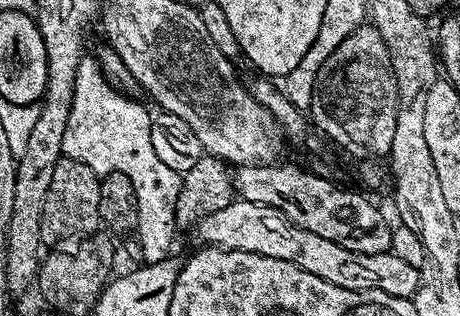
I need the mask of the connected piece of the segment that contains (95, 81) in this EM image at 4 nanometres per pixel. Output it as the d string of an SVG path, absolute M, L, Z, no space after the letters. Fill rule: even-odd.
M91 54L84 55L77 66L69 126L65 126L63 156L89 166L89 170L93 170L100 178L111 172L120 172L129 178L129 182L133 182L133 190L137 190L137 237L139 252L143 255L141 260L143 264L156 264L172 255L171 243L177 235L177 194L181 194L183 178L177 170L169 170L169 166L157 158L151 137L153 116L139 102L113 90L98 59Z

